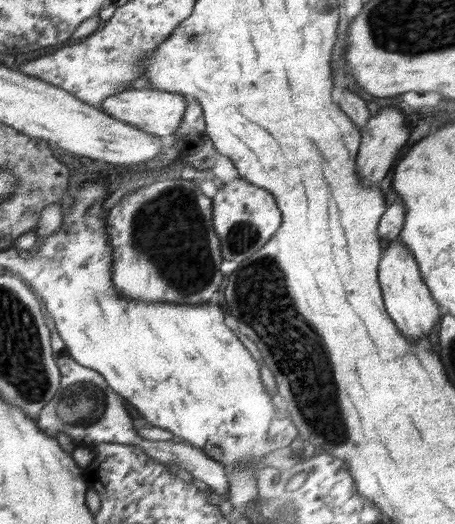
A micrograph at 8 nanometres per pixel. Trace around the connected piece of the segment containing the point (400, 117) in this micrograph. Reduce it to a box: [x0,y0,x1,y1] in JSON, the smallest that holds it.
[356,105,411,188]

